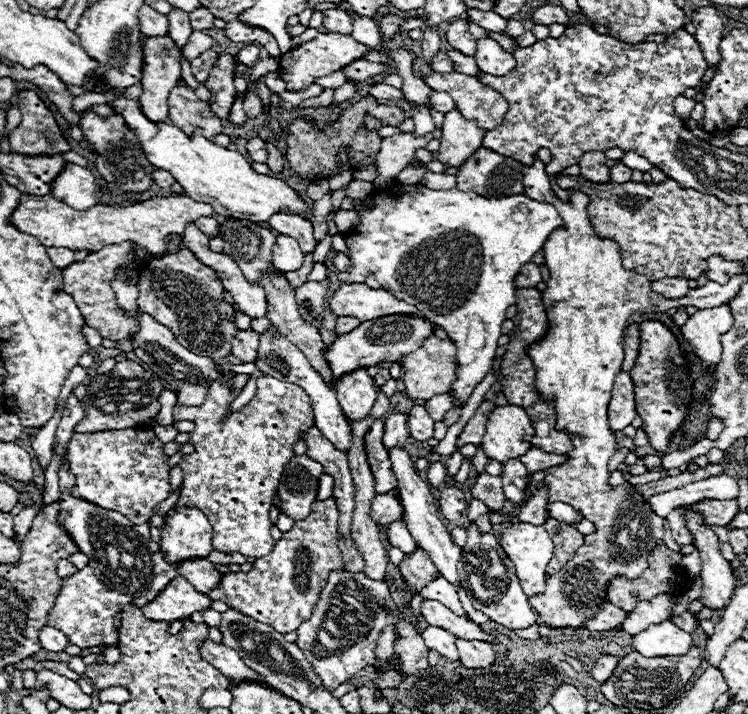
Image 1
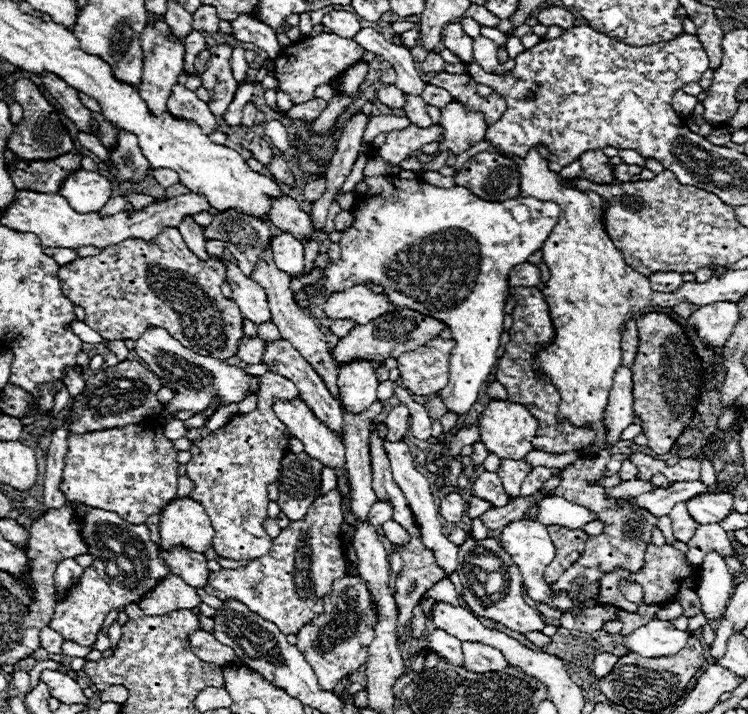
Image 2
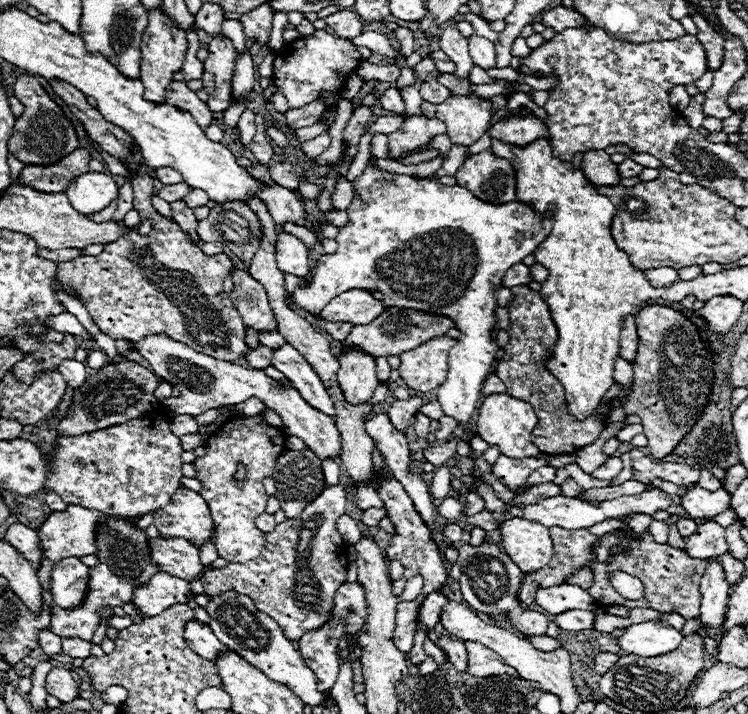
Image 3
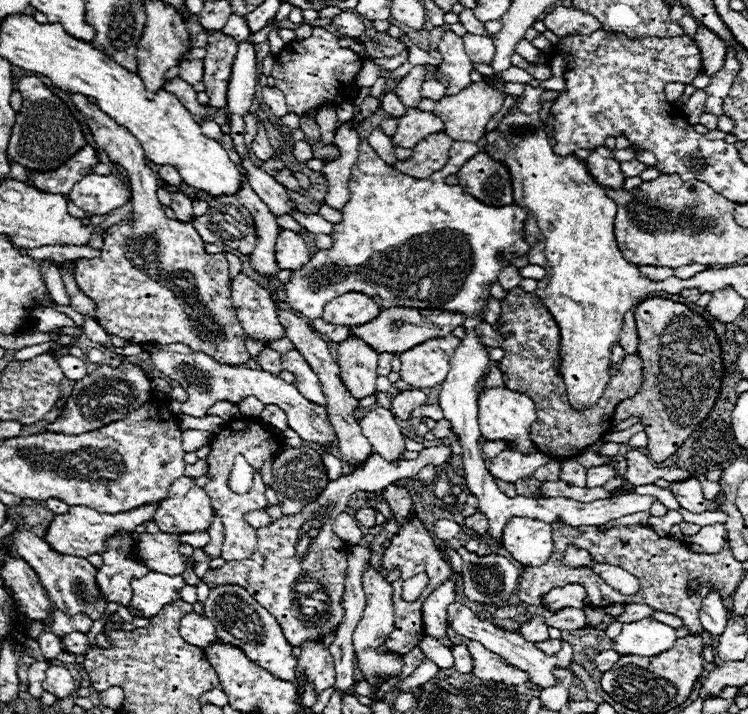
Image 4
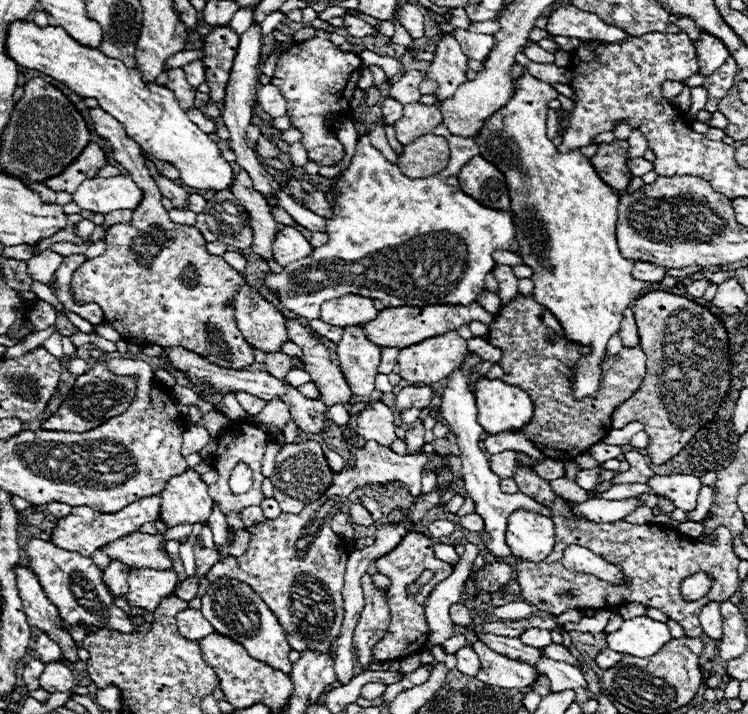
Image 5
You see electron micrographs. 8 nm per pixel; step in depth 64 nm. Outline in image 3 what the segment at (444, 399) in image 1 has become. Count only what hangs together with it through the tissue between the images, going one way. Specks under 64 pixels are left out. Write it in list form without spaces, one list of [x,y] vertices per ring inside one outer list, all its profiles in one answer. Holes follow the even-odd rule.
[[[432,400],[432,402],[424,404],[424,406],[420,408],[420,412],[422,412],[424,416],[428,416],[430,420],[438,420],[438,418],[442,418],[442,416],[444,416],[444,412],[442,412],[442,408],[440,408],[440,404],[438,404],[436,400]]]

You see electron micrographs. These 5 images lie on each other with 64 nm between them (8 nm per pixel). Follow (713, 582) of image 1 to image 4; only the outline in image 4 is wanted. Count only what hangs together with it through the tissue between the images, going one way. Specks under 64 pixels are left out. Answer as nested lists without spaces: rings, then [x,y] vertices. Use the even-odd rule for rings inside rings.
[[[716,592],[708,594],[706,600],[702,602],[700,624],[712,636],[720,636],[724,632],[724,628],[726,628],[726,606],[724,606],[724,600]]]

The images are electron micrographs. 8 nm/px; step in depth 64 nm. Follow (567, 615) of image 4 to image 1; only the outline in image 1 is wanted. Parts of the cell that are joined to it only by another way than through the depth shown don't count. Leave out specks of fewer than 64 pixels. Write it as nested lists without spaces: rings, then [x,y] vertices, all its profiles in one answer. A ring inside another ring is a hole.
[[[606,602],[602,606],[598,606],[598,612],[592,618],[586,618],[584,628],[588,628],[590,632],[600,632],[600,630],[610,630],[614,626],[620,626],[624,622],[628,612],[624,612],[622,608]]]

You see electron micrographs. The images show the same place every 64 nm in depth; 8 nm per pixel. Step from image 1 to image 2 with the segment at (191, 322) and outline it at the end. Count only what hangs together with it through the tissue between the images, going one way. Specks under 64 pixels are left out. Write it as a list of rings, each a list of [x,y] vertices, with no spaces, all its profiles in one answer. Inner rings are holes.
[[[178,228],[162,230],[154,242],[130,238],[106,246],[98,256],[76,258],[60,266],[58,276],[66,298],[86,310],[86,324],[106,340],[136,340],[148,326],[162,326],[196,354],[226,360],[236,356],[238,342],[244,336],[244,318],[238,306],[220,292],[226,266],[220,258],[200,260],[186,246]]]

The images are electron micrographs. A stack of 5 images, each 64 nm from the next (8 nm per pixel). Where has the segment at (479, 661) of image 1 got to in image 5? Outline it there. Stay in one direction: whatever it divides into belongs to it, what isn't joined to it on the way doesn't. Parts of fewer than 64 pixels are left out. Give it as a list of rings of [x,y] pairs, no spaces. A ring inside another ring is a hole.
[[[480,640],[472,642],[472,650],[476,650],[478,658],[480,658],[480,672],[476,678],[490,684],[490,686],[526,688],[538,680],[536,670],[532,666],[528,666],[526,662],[506,658],[498,652],[490,650]]]

